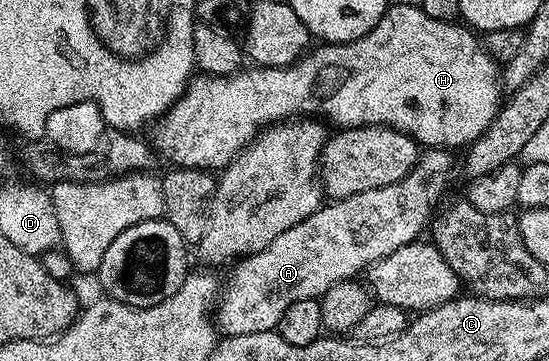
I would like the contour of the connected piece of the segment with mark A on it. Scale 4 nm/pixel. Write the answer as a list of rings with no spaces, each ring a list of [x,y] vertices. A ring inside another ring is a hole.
[[[430,148],[419,153],[417,164],[404,180],[384,188],[372,188],[372,192],[327,201],[319,210],[312,212],[312,216],[288,228],[288,232],[280,232],[268,248],[247,254],[233,267],[235,270],[231,272],[230,279],[227,282],[225,279],[224,289],[216,303],[217,329],[226,336],[273,330],[280,316],[284,316],[286,309],[296,300],[321,299],[322,294],[334,285],[353,279],[362,269],[363,273],[384,256],[392,256],[396,248],[419,241],[421,234],[418,233],[427,229],[439,205],[438,197],[445,192],[446,181],[450,178],[450,158],[446,154],[449,153],[442,148]]]

